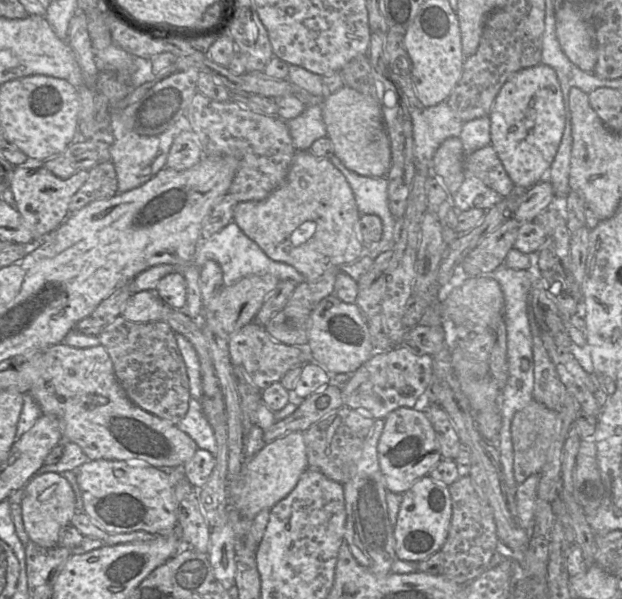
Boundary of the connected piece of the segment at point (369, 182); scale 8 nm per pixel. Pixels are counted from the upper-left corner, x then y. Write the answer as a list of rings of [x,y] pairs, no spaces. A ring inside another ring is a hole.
[[[334,154],[330,162],[344,175],[349,183],[360,215],[374,214],[381,218],[383,234],[381,240],[365,248],[371,258],[375,259],[389,249],[394,240],[395,217],[389,208],[387,177],[370,177],[359,175],[344,166]]]

